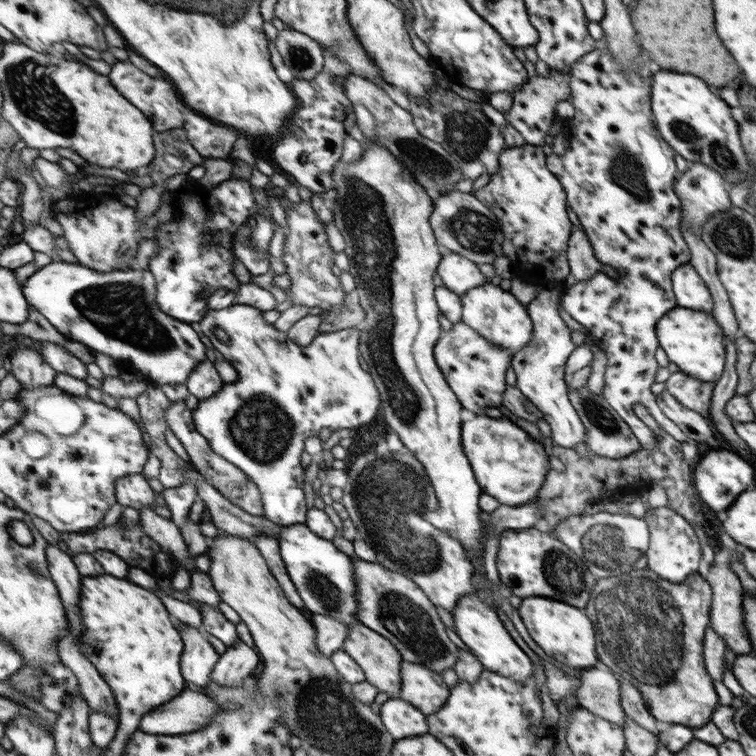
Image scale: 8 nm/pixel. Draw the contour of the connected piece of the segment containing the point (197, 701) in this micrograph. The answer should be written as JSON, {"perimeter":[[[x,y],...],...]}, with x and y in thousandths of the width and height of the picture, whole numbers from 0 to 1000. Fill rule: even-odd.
{"perimeter":[[[245,913],[245,918],[237,918],[224,929],[224,934],[210,934],[208,939],[202,938],[194,943],[185,955],[185,964],[194,971],[204,972],[238,972],[258,968],[279,955],[291,934],[284,933],[275,921],[262,915]]]}

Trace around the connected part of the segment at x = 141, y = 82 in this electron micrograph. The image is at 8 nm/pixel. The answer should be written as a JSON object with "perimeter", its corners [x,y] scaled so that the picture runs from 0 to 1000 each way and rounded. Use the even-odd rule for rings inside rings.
{"perimeter":[[[155,82],[149,87],[144,103],[149,103],[149,111],[160,119],[160,124],[165,124],[165,130],[171,130],[184,146],[192,146],[192,151],[197,151],[197,156],[202,156],[202,167],[208,167],[208,175],[226,171],[243,172],[250,193],[269,209],[295,210],[295,206],[308,196],[311,183],[319,180],[316,173],[311,175],[311,171],[304,167],[279,164],[269,153],[255,151],[250,143],[242,140],[239,130],[234,127],[234,122],[229,119],[226,111],[221,111],[218,106],[197,103],[197,98],[192,98],[173,82]]]}

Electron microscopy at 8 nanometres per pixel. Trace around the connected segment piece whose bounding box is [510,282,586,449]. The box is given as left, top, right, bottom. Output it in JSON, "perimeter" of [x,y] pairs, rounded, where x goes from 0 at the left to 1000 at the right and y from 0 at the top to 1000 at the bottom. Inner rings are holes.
{"perimeter":[[[726,373],[713,378],[713,388],[698,402],[698,414],[705,431],[705,446],[698,455],[677,468],[676,484],[683,497],[685,515],[713,541],[717,553],[724,558],[728,579],[734,590],[758,594],[772,582],[774,567],[750,524],[750,500],[746,495],[747,479],[755,471],[758,455],[753,447],[753,435],[741,419],[737,398],[745,378]]]}

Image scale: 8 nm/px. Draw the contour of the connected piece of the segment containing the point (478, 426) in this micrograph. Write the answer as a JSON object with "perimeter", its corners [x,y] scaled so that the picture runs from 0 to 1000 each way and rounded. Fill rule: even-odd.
{"perimeter":[[[620,549],[612,561],[610,585],[639,653],[668,669],[689,669],[713,653],[718,632],[726,626],[728,611],[724,611],[716,587],[676,561],[675,556]]]}

